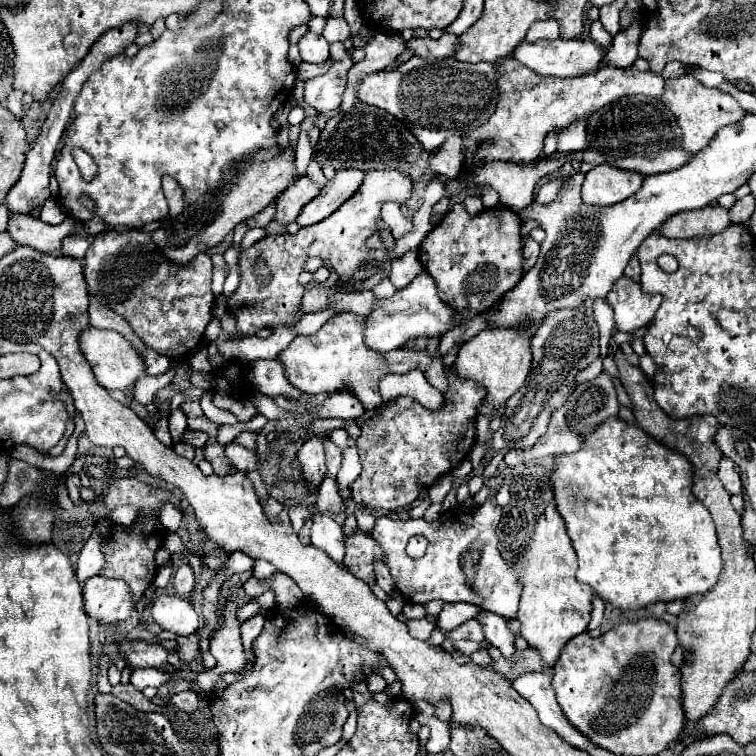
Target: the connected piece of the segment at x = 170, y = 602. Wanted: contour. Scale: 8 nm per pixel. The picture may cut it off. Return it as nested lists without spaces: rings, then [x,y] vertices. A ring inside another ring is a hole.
[[[158,596],[152,604],[152,618],[162,630],[178,636],[190,636],[200,628],[200,620],[192,604],[178,596]]]

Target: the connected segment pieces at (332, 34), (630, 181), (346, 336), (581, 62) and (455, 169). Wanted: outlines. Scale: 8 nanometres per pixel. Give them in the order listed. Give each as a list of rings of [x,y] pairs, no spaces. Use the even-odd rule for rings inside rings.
[[[328,18],[326,20],[326,28],[322,34],[330,44],[332,42],[344,42],[346,38],[350,38],[350,26],[346,24],[344,18]]]
[[[594,166],[584,180],[582,200],[594,206],[618,204],[642,188],[644,176],[614,166]]]
[[[336,314],[316,334],[294,338],[294,342],[280,352],[280,362],[288,382],[306,394],[330,394],[334,390],[348,388],[358,396],[366,410],[376,410],[380,406],[378,382],[386,376],[388,364],[382,360],[382,354],[364,344],[362,330],[362,316]]]
[[[588,38],[580,40],[538,40],[534,44],[522,42],[514,50],[514,58],[528,66],[530,70],[542,74],[542,76],[558,76],[558,78],[572,78],[572,76],[584,76],[594,74],[602,66],[602,46],[596,46],[596,42]]]
[[[456,134],[454,138],[448,138],[440,146],[436,158],[430,160],[430,170],[442,176],[444,180],[452,180],[458,178],[460,168],[462,168],[462,138]]]

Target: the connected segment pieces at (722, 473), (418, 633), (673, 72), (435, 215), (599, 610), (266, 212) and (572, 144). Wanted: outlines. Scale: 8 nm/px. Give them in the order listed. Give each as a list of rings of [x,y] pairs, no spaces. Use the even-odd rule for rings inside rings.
[[[722,458],[722,460],[720,460],[720,470],[718,470],[718,476],[720,476],[720,480],[722,480],[724,488],[726,488],[730,494],[740,494],[740,492],[742,492],[738,466],[736,466],[730,458]]]
[[[420,618],[420,620],[406,620],[406,626],[410,630],[410,634],[414,634],[414,638],[422,638],[422,640],[428,640],[432,630],[434,630],[434,624],[428,622],[426,618]]]
[[[670,62],[670,64],[666,64],[664,70],[662,70],[662,78],[664,78],[664,80],[676,78],[676,76],[682,76],[682,74],[686,74],[686,66],[682,66],[680,62]]]
[[[444,197],[442,198],[442,200],[440,200],[440,202],[434,205],[434,208],[432,209],[432,214],[430,216],[430,223],[433,227],[442,218],[443,214],[448,211],[449,203],[450,198]]]
[[[596,596],[596,598],[592,600],[592,620],[590,620],[590,624],[588,624],[588,630],[600,628],[602,616],[604,616],[604,608],[606,608],[606,602],[604,602],[600,596]]]
[[[270,204],[268,208],[264,208],[262,212],[258,212],[256,216],[252,216],[252,218],[248,218],[246,222],[244,222],[244,226],[250,230],[250,228],[266,228],[268,224],[270,224],[270,220],[272,220],[272,212],[274,212],[274,208],[272,208],[274,204]]]
[[[586,120],[574,122],[572,126],[568,126],[566,130],[562,130],[562,132],[558,134],[556,152],[560,152],[560,154],[568,154],[568,152],[584,150],[586,144],[588,144],[587,136]]]

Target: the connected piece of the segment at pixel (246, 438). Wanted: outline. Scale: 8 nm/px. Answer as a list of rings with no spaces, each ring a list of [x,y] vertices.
[[[240,432],[232,442],[240,444],[240,446],[244,446],[248,450],[256,450],[256,438],[258,438],[256,432]]]

